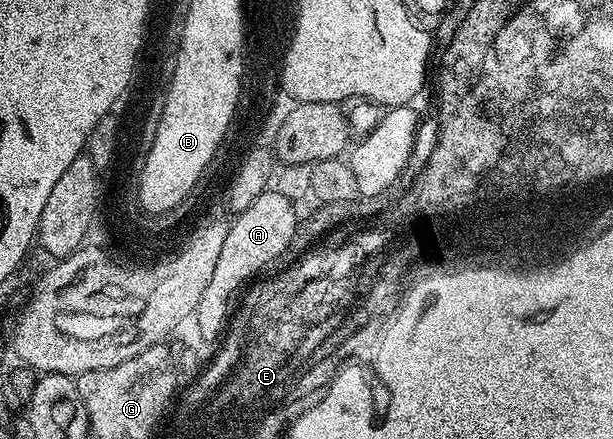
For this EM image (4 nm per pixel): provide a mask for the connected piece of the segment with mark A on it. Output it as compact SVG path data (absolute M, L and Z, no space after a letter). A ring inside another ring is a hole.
M269 189L254 197L254 202L246 205L246 209L239 211L229 222L226 241L222 241L222 253L214 264L214 274L210 276L208 291L205 291L204 302L200 308L199 316L204 335L209 338L214 335L223 336L230 319L230 308L241 288L249 281L255 280L265 269L271 268L275 259L285 258L291 238L296 232L296 207L297 204L293 200L282 197L282 193L274 189Z

